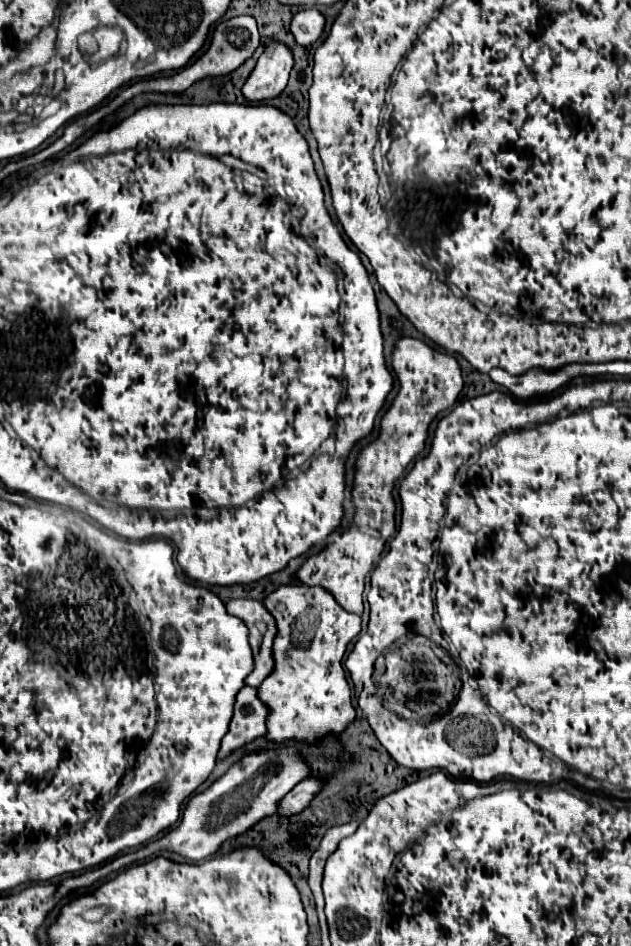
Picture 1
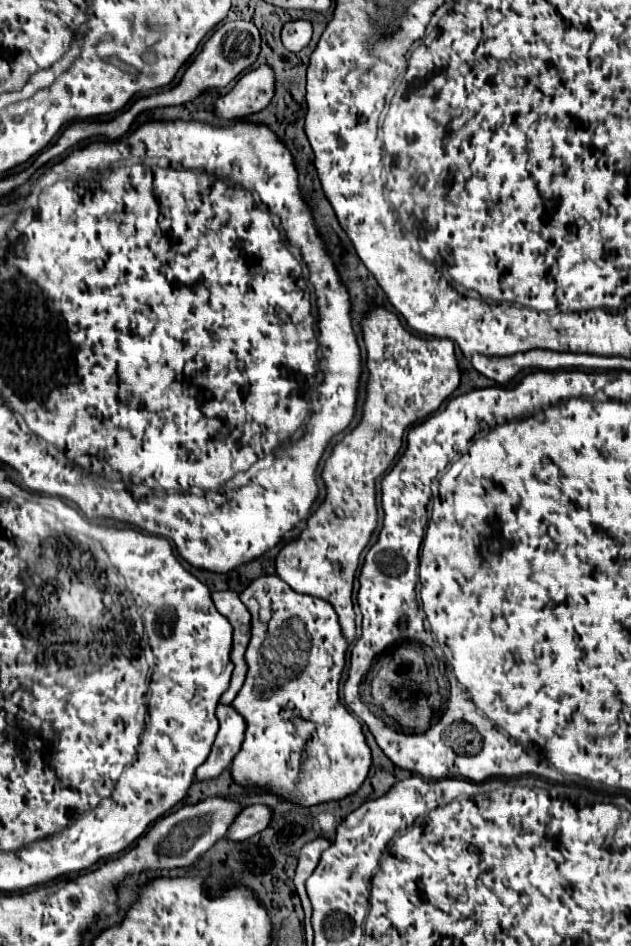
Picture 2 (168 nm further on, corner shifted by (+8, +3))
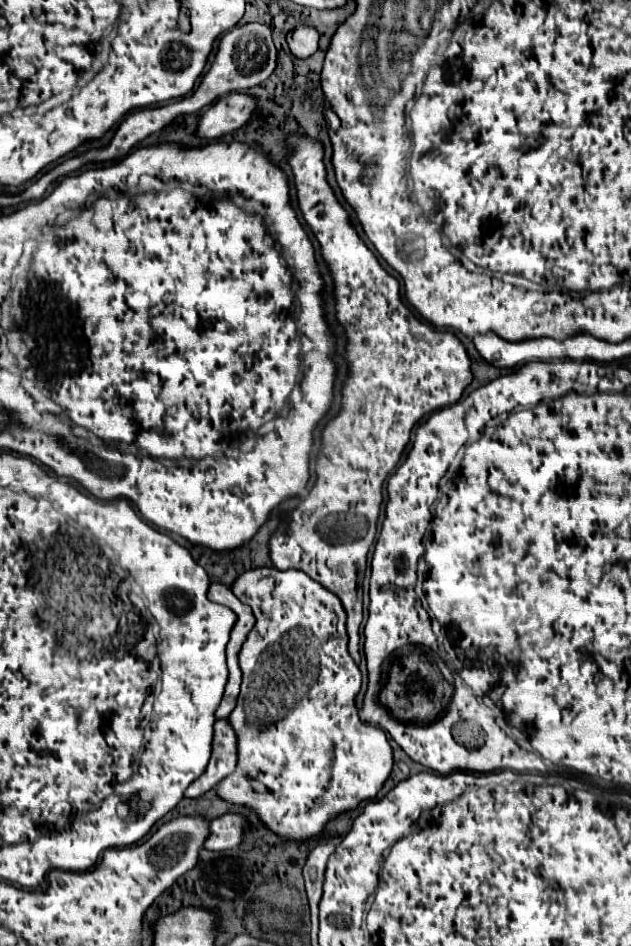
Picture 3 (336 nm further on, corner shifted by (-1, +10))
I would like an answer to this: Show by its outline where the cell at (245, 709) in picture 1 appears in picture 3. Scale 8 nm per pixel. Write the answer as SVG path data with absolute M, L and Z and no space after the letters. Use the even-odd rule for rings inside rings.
M218 719L214 723L214 741L212 741L212 757L206 771L186 789L184 797L196 799L216 787L226 775L230 775L236 767L236 739L230 723L226 719Z

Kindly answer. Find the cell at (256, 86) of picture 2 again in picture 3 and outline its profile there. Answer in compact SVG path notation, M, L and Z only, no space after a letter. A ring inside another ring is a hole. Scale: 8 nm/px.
M230 93L226 97L220 97L198 121L196 137L202 139L220 139L226 133L232 133L240 129L250 113L254 111L256 99L244 93Z

